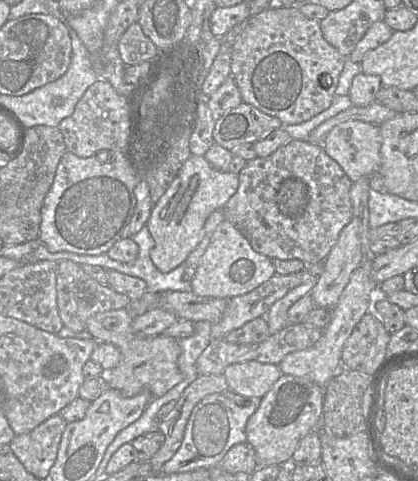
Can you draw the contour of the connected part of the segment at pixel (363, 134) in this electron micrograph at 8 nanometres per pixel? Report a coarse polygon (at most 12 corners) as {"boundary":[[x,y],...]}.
{"boundary":[[349,120],[322,144],[352,182],[381,165],[379,125]]}

